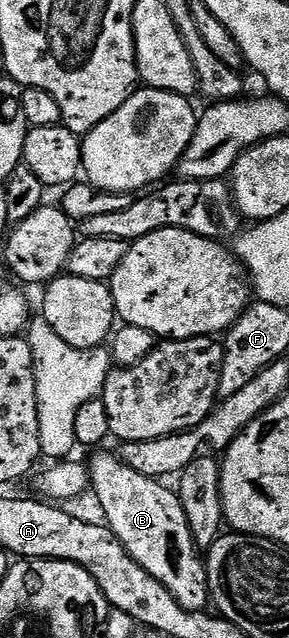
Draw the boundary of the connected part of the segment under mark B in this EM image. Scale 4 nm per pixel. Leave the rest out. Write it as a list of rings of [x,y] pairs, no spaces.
[[[103,450],[96,451],[96,456],[89,460],[90,491],[95,492],[96,498],[100,500],[99,508],[103,511],[102,519],[107,527],[115,539],[121,542],[121,546],[125,546],[133,562],[137,562],[137,566],[153,574],[153,578],[157,578],[157,582],[161,582],[161,586],[165,586],[165,590],[169,590],[169,594],[173,594],[173,598],[177,598],[181,606],[185,606],[190,612],[204,611],[211,599],[211,591],[207,585],[205,556],[195,544],[189,520],[179,501],[178,491],[174,487],[166,488],[166,483],[149,478],[145,474],[137,474],[137,470],[124,464],[116,453],[114,456],[111,452],[101,451]]]

